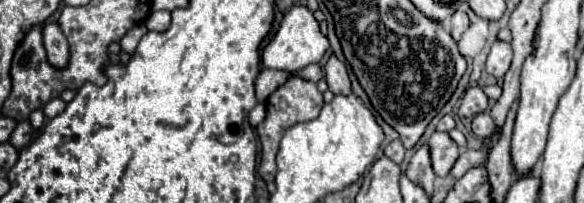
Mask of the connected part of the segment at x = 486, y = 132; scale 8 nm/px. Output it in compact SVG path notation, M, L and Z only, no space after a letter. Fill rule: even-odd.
M482 112L482 114L478 114L478 116L472 118L472 132L478 138L488 140L494 134L494 130L496 130L494 128L494 120L492 120L492 116L488 112Z

